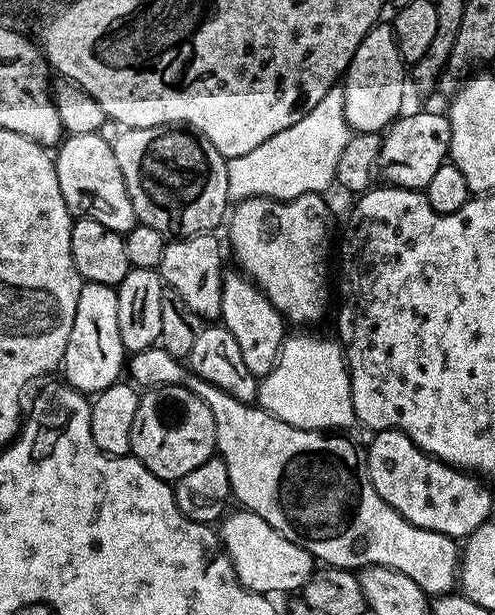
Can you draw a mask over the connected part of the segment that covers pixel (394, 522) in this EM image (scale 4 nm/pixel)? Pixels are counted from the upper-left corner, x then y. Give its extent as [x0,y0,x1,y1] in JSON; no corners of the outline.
[127,345,459,597]

